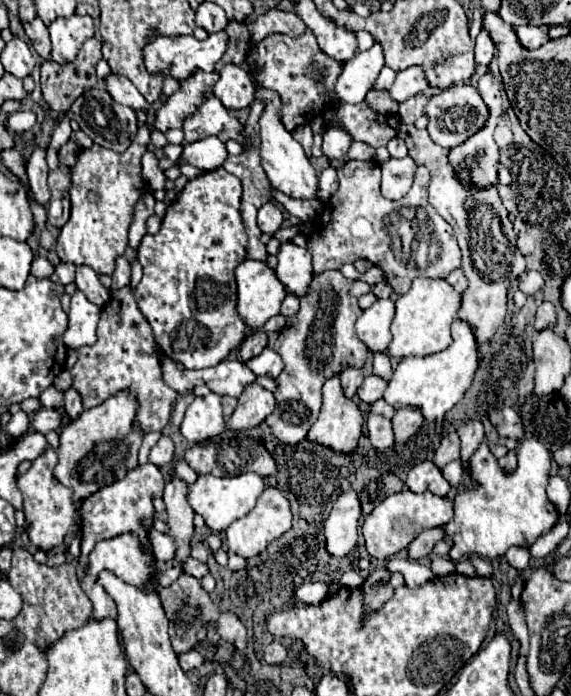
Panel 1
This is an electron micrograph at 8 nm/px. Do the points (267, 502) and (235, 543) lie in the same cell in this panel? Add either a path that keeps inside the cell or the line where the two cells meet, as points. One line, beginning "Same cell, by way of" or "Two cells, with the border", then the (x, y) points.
Same cell, by way of (262, 530)

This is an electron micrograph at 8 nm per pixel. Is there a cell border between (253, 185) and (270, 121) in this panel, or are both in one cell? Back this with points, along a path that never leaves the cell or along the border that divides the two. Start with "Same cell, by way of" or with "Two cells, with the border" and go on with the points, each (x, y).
Two cells, with the border (255, 98), (263, 99), (264, 102), (263, 113), (259, 120), (259, 154), (262, 156), (262, 167), (273, 189)

